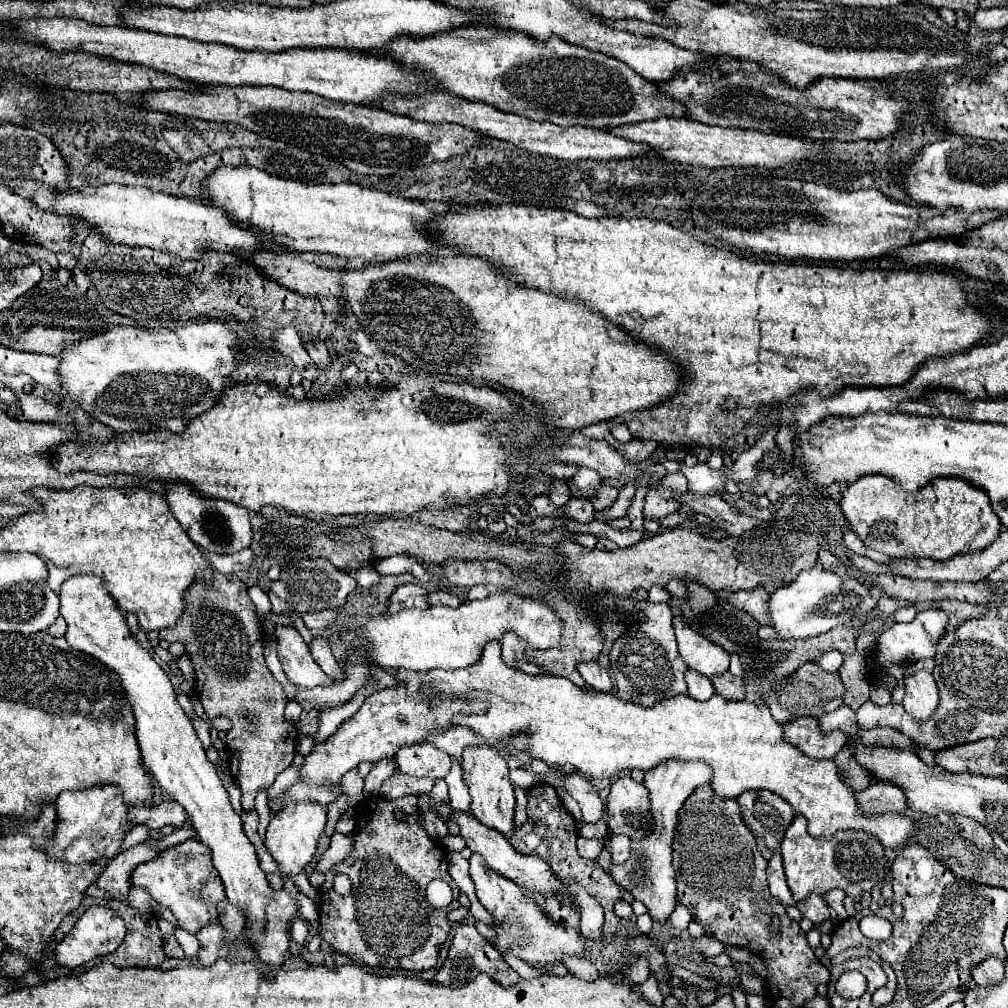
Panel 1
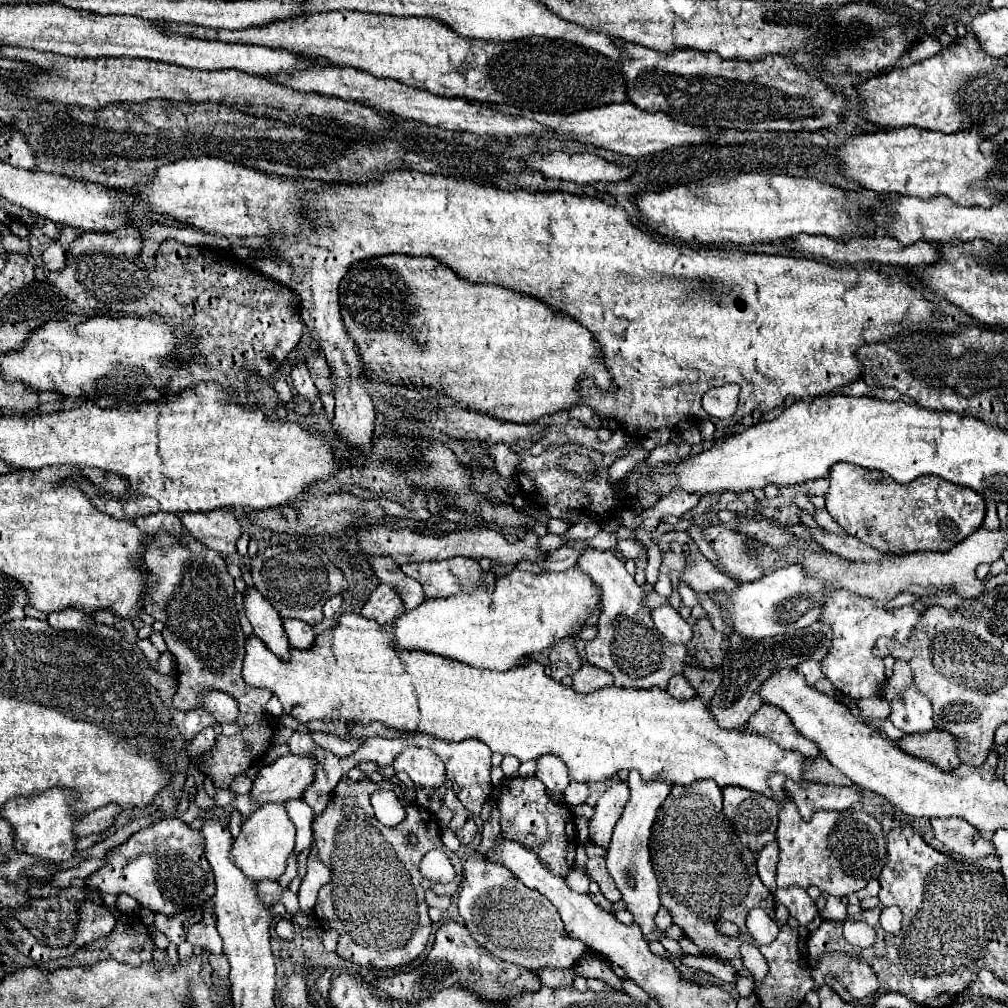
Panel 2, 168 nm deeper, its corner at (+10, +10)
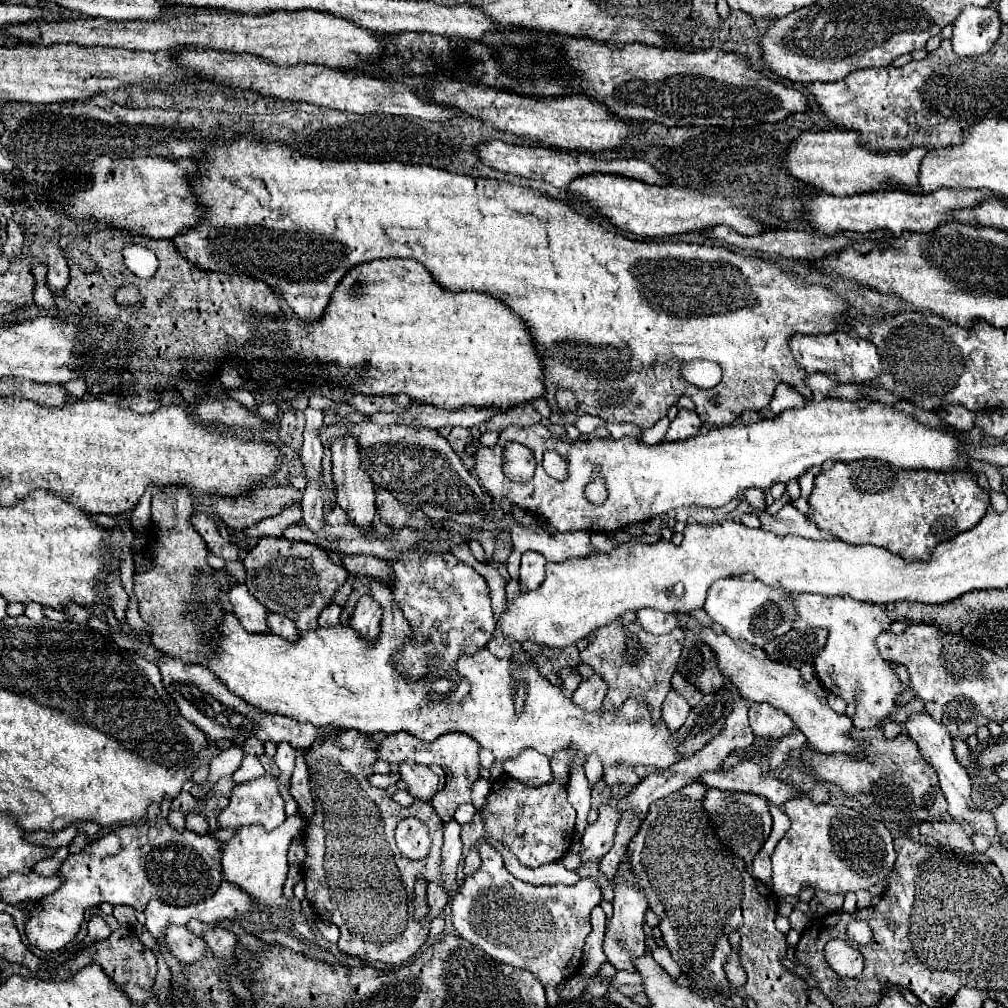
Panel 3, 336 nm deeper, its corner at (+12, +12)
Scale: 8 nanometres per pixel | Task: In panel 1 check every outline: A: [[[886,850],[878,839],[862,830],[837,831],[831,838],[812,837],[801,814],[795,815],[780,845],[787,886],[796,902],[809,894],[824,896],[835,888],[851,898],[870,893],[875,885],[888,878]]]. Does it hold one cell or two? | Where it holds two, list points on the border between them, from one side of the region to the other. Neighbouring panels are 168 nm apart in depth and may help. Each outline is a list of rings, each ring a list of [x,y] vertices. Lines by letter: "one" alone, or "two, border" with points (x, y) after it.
A: one

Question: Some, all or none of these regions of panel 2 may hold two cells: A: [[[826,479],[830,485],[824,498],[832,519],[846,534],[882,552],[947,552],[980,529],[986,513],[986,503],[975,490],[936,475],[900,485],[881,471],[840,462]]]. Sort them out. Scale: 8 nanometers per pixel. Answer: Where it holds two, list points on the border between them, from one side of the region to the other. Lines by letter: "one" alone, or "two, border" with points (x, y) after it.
A: one

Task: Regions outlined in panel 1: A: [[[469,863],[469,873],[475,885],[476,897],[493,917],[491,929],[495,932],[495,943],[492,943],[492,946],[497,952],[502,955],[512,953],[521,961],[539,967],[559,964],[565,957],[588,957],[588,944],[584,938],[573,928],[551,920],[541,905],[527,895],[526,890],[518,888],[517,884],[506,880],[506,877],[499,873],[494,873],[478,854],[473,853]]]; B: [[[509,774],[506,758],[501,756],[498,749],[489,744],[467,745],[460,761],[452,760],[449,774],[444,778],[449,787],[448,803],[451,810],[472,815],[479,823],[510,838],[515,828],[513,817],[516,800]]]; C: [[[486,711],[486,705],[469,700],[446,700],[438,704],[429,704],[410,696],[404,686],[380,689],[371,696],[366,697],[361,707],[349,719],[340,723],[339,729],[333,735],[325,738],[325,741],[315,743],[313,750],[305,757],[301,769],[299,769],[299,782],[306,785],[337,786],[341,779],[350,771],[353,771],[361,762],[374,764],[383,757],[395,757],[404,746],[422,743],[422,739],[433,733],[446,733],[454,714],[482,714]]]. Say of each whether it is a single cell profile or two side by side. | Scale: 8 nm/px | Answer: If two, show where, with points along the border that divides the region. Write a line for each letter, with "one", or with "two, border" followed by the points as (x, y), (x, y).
A: one
B: two, border (460, 761), (462, 781), (467, 787), (471, 799), (470, 810), (472, 814)
C: one

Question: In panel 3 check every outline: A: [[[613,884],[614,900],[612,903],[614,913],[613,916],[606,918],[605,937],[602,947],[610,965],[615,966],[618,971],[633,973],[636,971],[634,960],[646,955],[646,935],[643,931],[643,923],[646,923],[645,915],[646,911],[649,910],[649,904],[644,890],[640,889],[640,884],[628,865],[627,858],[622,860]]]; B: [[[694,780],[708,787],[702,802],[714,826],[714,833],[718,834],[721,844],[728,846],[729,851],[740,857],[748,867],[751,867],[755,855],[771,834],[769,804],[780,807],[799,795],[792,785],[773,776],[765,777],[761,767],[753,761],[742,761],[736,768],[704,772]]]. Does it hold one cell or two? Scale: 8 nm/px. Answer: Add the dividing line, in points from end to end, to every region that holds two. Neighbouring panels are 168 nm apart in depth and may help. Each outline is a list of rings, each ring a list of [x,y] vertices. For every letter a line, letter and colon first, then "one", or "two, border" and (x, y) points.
A: one
B: two, border (707, 788), (750, 792), (763, 796), (770, 803)

